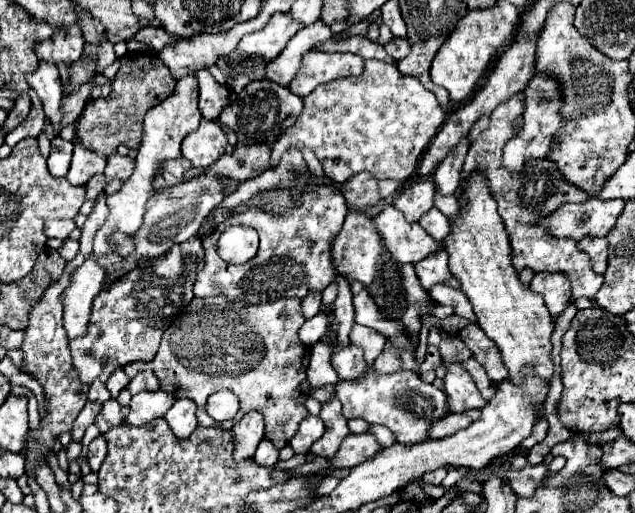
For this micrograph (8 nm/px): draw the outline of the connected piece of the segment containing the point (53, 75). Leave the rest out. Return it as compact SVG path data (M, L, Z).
M49 61L37 63L37 69L29 73L29 87L37 93L43 103L45 115L57 127L61 123L61 99L63 99L63 85L59 79L57 65L49 65Z

